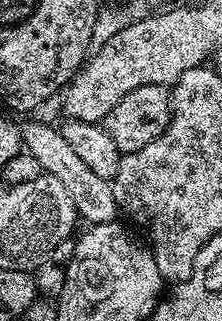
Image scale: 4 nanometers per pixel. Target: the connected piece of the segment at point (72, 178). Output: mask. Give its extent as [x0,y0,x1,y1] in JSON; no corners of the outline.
[20,122,119,226]

